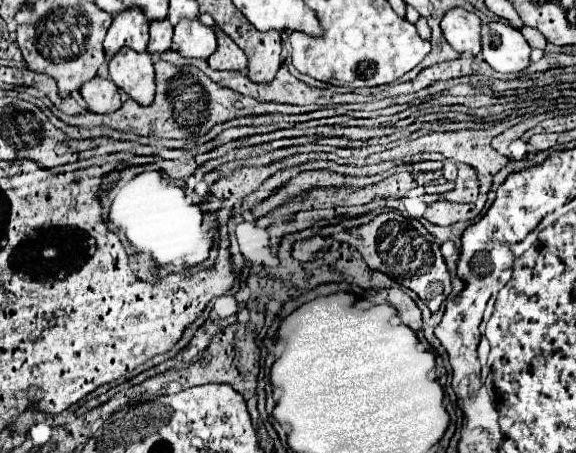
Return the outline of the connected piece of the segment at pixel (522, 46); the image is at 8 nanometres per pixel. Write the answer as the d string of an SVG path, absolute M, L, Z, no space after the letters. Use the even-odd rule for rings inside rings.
M496 19L482 25L484 61L500 73L518 73L530 65L530 45L508 21Z

